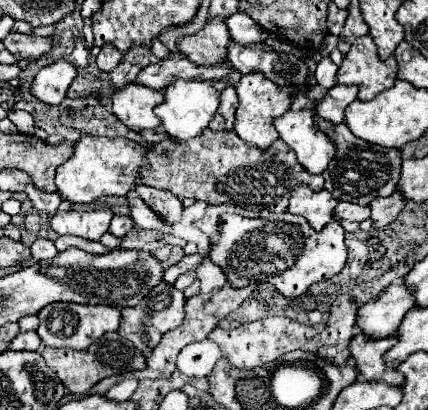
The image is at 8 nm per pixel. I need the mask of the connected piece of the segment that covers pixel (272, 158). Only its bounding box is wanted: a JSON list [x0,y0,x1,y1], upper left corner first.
[141,131,323,213]

